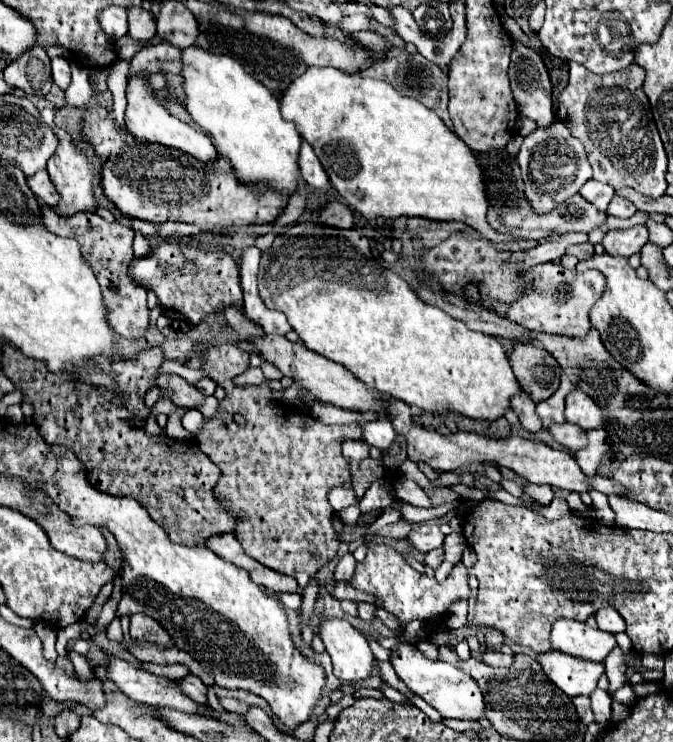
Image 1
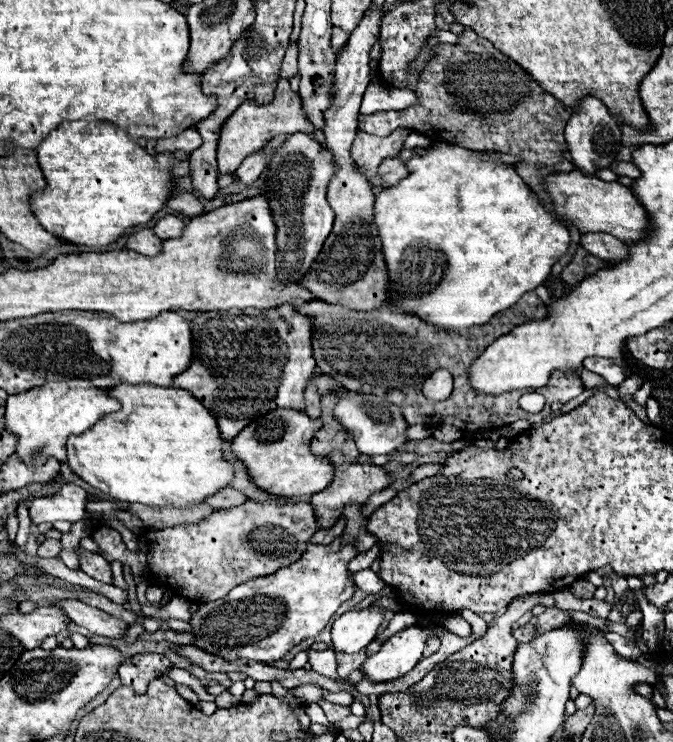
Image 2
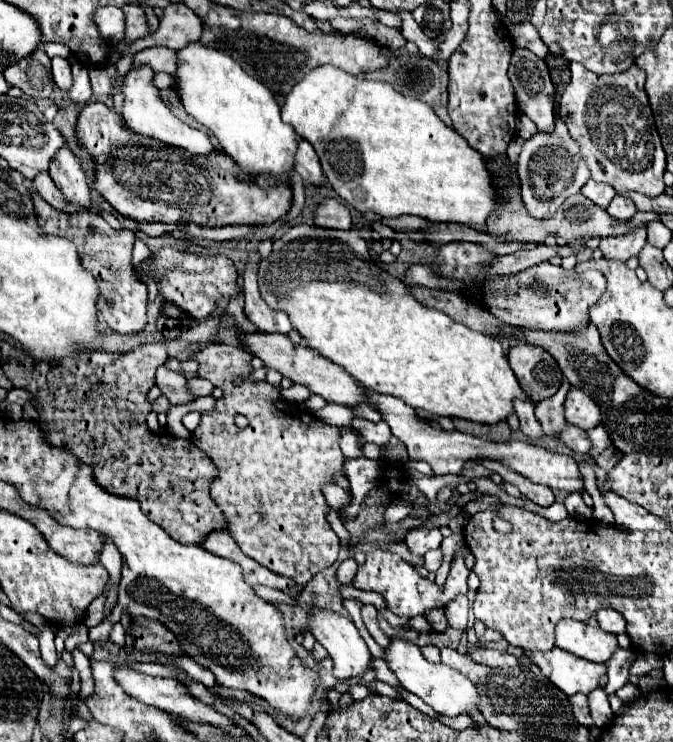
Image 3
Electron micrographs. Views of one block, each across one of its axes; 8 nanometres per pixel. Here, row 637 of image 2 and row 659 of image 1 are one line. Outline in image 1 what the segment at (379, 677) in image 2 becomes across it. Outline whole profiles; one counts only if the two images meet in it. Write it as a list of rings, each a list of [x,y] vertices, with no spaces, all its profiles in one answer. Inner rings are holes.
[[[402,644],[394,650],[392,666],[394,666],[396,674],[400,676],[400,680],[404,680],[404,684],[414,694],[418,694],[422,700],[426,700],[432,708],[436,708],[442,714],[442,718],[472,720],[472,722],[478,722],[478,720],[486,718],[484,694],[480,692],[476,680],[472,680],[472,676],[468,676],[460,668],[456,668],[448,662],[442,662],[442,660],[428,660],[412,644]]]

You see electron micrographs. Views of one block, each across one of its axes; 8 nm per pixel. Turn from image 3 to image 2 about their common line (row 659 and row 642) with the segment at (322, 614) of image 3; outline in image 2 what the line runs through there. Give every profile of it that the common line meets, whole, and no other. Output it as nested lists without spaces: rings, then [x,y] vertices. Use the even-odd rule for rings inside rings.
[[[378,606],[344,612],[332,624],[332,648],[342,654],[360,652],[376,638],[382,618],[382,608]]]

